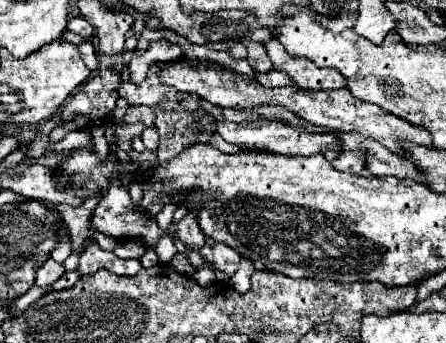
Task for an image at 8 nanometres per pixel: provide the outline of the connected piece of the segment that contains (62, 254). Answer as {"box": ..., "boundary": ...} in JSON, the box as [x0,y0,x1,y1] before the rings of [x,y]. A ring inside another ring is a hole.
{"box":[50,230,72,264],"boundary":[[[66,230],[66,242],[62,242],[62,246],[58,246],[58,250],[54,250],[54,254],[50,254],[58,264],[64,262],[72,252],[72,246],[70,246],[70,236],[68,236],[68,230]]]}

